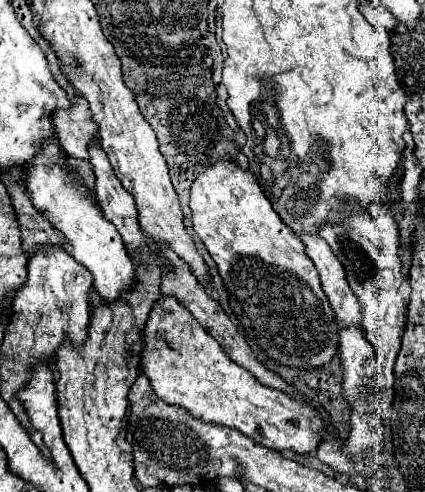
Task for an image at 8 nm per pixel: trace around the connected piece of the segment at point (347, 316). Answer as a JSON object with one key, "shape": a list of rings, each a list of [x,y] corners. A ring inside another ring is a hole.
{"shape":[[[307,236],[301,240],[305,244],[307,256],[313,260],[319,272],[321,286],[335,312],[337,326],[339,328],[361,328],[363,306],[359,304],[359,298],[349,286],[345,278],[345,268],[339,262],[339,258],[331,252],[331,248],[321,236]]]}

